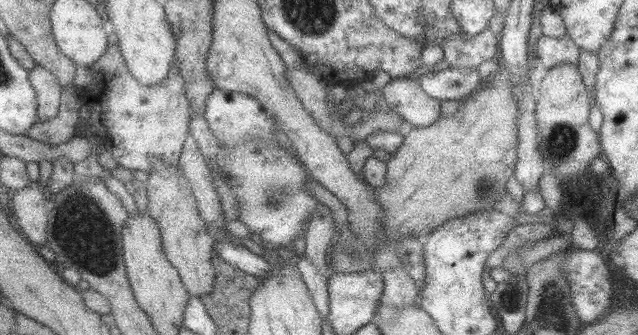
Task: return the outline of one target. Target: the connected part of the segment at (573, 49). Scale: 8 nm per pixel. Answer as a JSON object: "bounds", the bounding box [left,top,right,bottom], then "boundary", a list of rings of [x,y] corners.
{"bounds":[537,34,579,69],"boundary":[[[566,34],[562,38],[542,36],[537,43],[537,56],[548,69],[560,63],[578,64],[579,46]]]}

